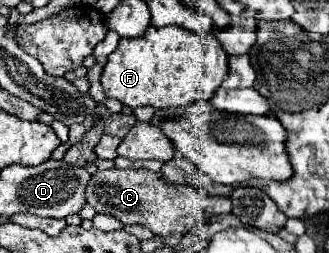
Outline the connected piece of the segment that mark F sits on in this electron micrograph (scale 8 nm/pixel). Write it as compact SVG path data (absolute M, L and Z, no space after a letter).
M149 26L137 38L121 38L115 52L109 54L101 74L101 86L107 98L115 98L129 108L153 106L189 106L197 100L209 100L217 86L221 86L227 72L229 56L219 40L211 36L197 36L197 32L179 26Z

